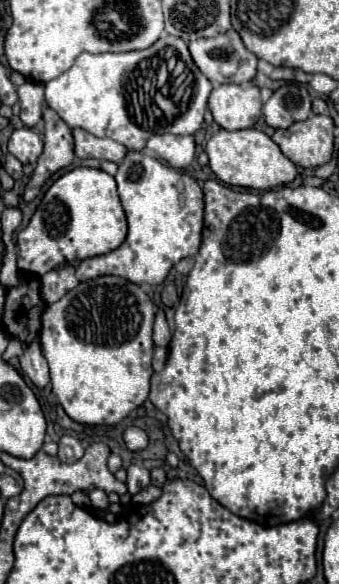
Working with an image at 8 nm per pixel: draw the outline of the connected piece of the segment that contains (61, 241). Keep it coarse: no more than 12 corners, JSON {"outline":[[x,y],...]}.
{"outline":[[73,168],[17,234],[47,274],[127,238],[115,178]]}

